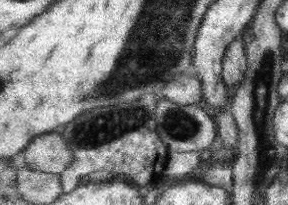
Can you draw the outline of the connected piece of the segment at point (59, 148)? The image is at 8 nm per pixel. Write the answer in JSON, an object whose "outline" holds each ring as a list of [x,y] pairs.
{"outline":[[[56,131],[34,137],[22,153],[26,167],[50,174],[59,175],[74,160],[70,148]]]}

